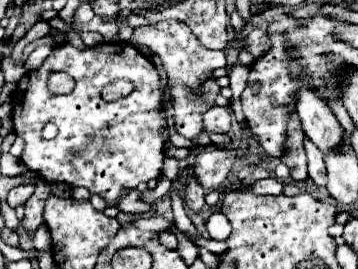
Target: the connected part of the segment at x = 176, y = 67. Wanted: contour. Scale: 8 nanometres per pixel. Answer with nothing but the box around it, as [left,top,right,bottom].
[130,19,226,139]

